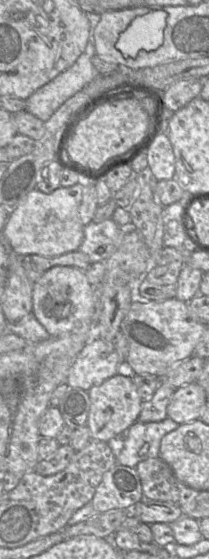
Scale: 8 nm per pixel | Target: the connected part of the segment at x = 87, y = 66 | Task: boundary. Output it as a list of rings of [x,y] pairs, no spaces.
[[[90,35],[84,52],[75,63],[25,100],[25,111],[47,121],[65,101],[99,76],[92,64],[95,54],[93,36]]]

